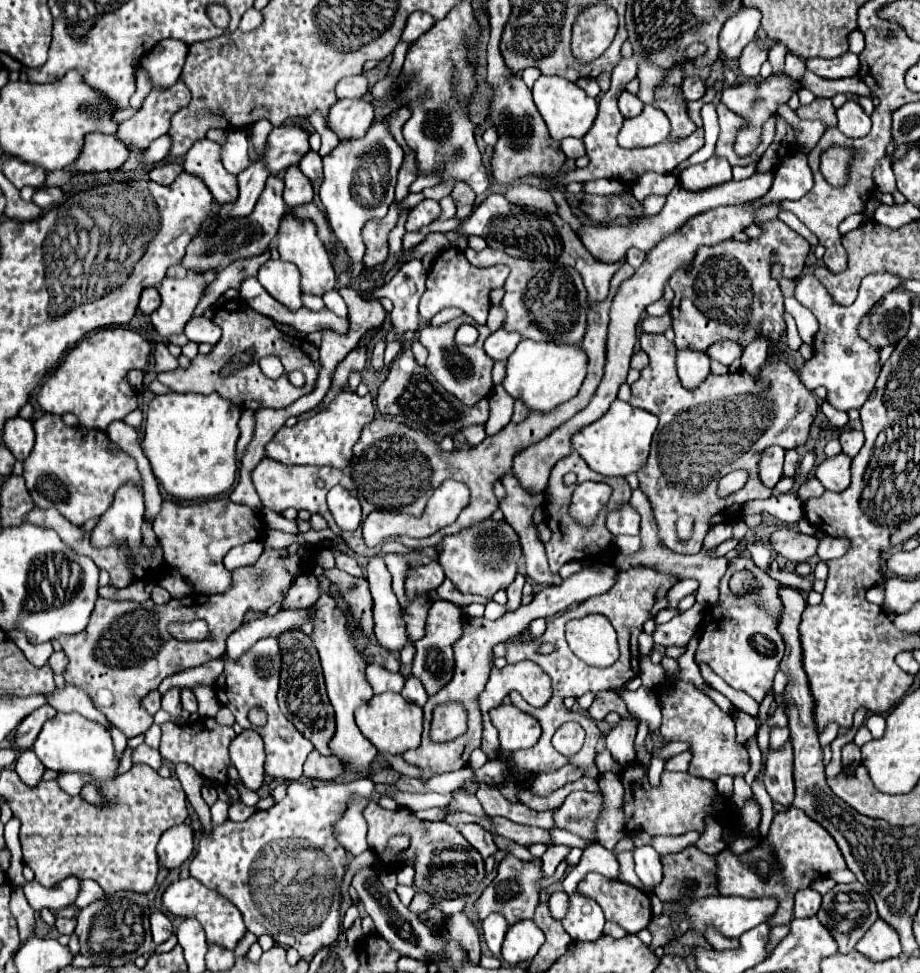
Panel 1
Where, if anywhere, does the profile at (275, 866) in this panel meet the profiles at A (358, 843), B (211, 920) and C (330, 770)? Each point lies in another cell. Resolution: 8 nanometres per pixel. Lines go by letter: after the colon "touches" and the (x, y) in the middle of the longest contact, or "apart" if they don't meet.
A: touches (342, 813)
B: touches (223, 897)
C: touches (325, 782)

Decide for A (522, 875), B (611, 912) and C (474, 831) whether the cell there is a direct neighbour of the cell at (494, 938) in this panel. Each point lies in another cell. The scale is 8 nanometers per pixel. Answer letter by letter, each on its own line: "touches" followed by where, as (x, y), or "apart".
A: touches (500, 914)
B: apart
C: apart

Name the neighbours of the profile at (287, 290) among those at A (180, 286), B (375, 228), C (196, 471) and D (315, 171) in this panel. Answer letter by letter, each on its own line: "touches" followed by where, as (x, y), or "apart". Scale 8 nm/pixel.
A: apart
B: apart
C: apart
D: apart

